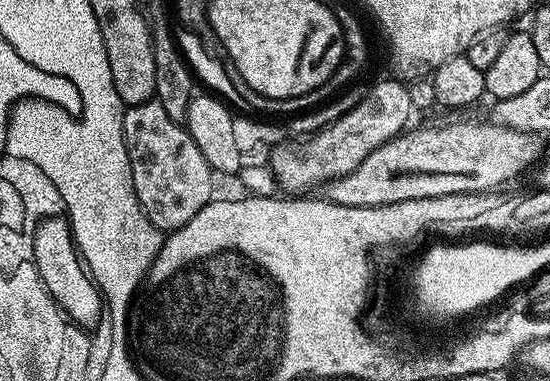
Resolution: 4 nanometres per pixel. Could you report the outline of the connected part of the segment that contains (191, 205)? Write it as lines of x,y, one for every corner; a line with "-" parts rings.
156,98
130,105
124,111
123,137
137,199
149,221
160,232
170,234
185,226
206,204
211,203
211,168
201,150
197,150
197,142
193,142
186,127
169,118

